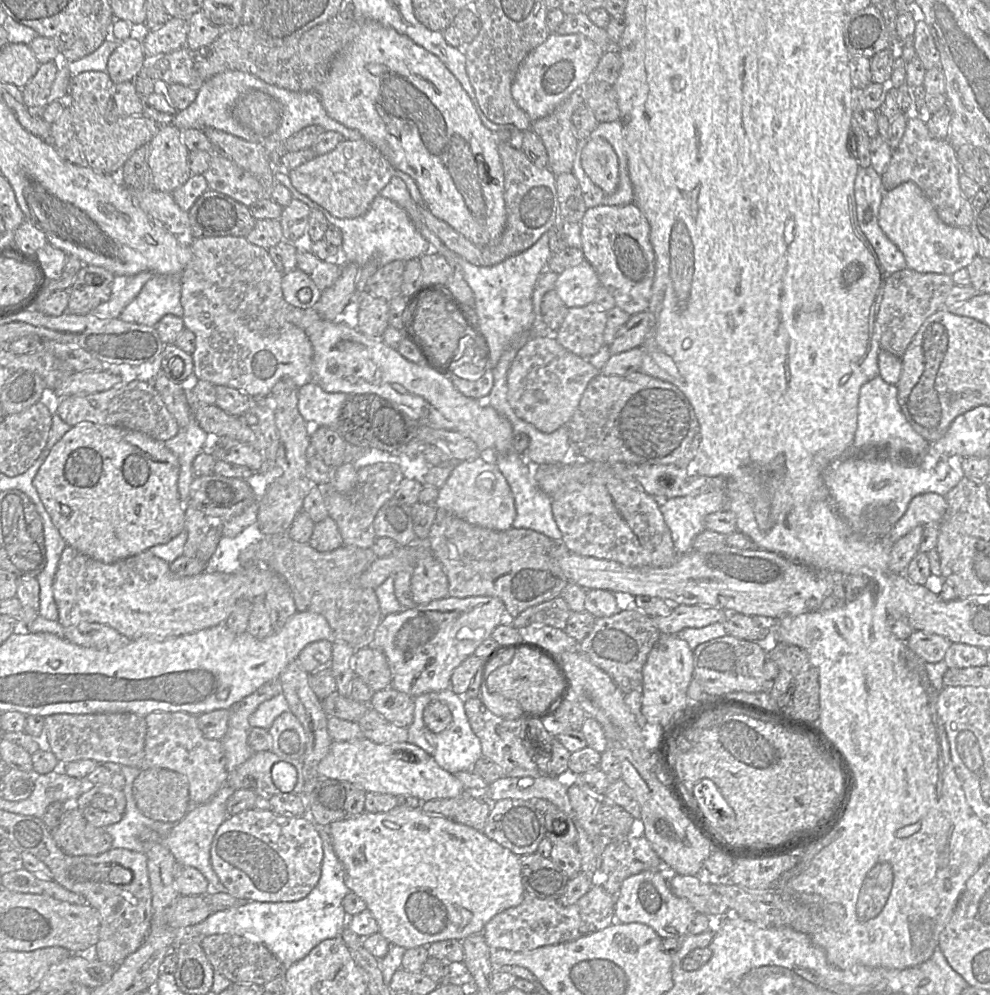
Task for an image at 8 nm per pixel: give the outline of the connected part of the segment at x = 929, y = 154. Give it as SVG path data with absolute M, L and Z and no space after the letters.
M915 117L908 118L904 135L898 147L893 150L892 158L881 179L886 191L906 181L914 182L931 201L944 223L954 227L969 227L974 217L974 207L962 193L960 174L956 148L947 140L932 137L926 122Z

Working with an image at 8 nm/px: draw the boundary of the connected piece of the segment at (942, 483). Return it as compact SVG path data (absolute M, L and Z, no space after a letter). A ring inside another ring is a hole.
M880 375L866 382L860 389L858 402L858 423L852 448L863 451L860 456L849 456L831 463L823 473L828 488L839 513L851 531L862 538L877 540L884 537L900 520L910 501L923 493L937 493L944 496L965 477L961 466L962 457L933 457L928 449L930 442L919 435L907 421L898 402L898 389L887 383ZM917 457L916 462L907 461Z

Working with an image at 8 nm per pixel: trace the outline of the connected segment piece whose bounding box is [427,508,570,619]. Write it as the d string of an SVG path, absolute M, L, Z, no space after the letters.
M439 508L427 539L430 553L441 563L447 575L449 597L490 596L499 598L505 604L507 619L517 617L529 607L560 597L563 589L570 583L549 555L550 550L558 543L560 541L530 529L512 527L506 531L496 531L481 528Z

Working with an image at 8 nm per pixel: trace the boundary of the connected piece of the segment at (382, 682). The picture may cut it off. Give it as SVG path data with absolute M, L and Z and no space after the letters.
M369 646L355 651L353 670L373 691L381 691L391 684L391 671L381 649Z

